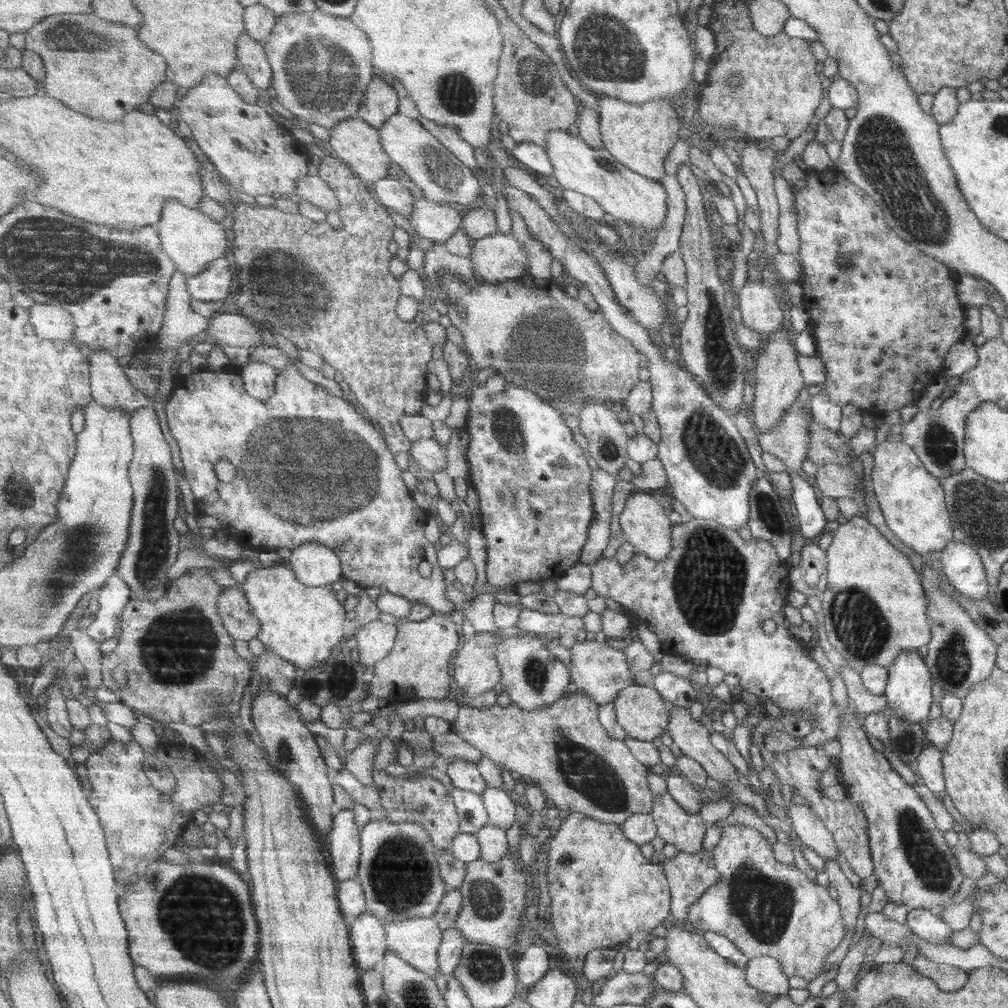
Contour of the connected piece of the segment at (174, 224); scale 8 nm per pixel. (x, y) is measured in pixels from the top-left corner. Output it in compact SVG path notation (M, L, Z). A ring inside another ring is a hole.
M169 200L167 204L164 204L164 210L157 228L165 252L173 259L173 262L176 262L179 271L188 276L197 276L204 272L214 260L227 258L229 240L220 223L199 210L187 208L178 200Z

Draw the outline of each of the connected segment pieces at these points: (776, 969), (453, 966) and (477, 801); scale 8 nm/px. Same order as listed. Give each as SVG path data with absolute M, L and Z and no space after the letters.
M765 955L747 960L744 974L749 986L757 991L777 995L786 995L788 980L782 974L779 963Z
M455 926L443 931L443 939L438 953L440 973L445 977L457 971L466 947L464 934Z
M453 787L453 795L460 816L461 832L476 835L486 824L490 824L490 816L482 795Z

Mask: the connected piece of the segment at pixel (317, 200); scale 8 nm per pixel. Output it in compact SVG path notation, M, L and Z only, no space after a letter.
M318 175L302 176L297 183L299 196L305 201L312 202L315 206L323 209L326 213L339 214L341 203L335 191L329 186L326 180Z

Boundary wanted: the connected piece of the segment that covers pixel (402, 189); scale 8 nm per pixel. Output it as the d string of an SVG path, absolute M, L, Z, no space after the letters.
M387 176L371 186L376 199L381 204L400 212L408 218L413 214L416 199L399 180Z

